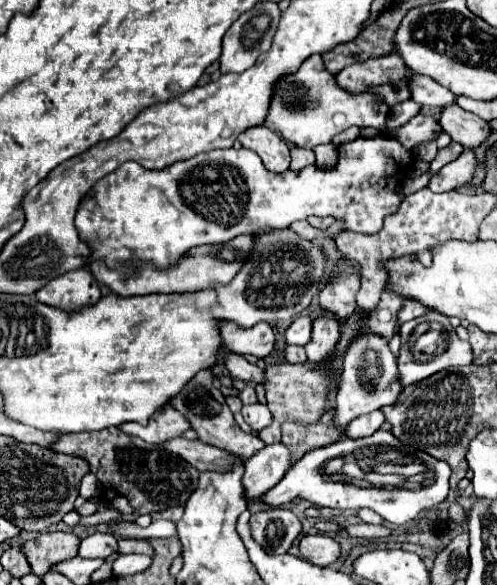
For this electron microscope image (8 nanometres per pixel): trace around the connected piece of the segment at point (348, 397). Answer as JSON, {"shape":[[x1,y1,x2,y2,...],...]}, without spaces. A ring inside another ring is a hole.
{"shape":[[357,333,355,341,349,343,347,353,343,357,343,373,341,373,339,391,337,391,337,415,335,415,335,423,337,425,349,425,349,421,353,421,359,415,371,413,371,411,381,409,385,405,393,405,401,391,403,391,403,385,399,381,397,359,391,353,387,341,383,341,383,337,379,337,379,333],[365,349,375,349,379,353,379,365,383,367,381,377,377,381,373,381,369,387,365,387,361,383,361,377,363,377,363,351]]}

